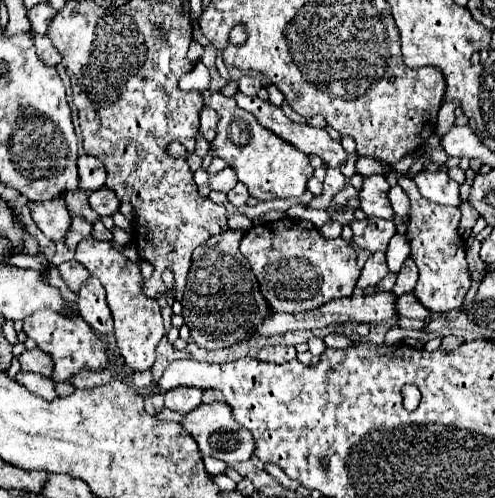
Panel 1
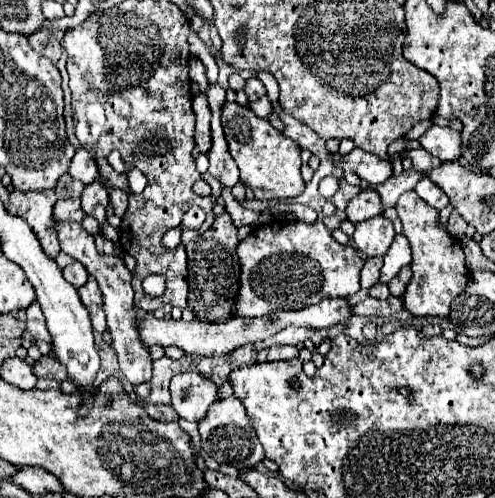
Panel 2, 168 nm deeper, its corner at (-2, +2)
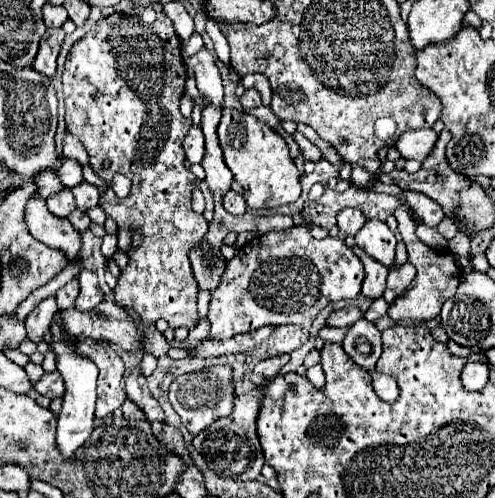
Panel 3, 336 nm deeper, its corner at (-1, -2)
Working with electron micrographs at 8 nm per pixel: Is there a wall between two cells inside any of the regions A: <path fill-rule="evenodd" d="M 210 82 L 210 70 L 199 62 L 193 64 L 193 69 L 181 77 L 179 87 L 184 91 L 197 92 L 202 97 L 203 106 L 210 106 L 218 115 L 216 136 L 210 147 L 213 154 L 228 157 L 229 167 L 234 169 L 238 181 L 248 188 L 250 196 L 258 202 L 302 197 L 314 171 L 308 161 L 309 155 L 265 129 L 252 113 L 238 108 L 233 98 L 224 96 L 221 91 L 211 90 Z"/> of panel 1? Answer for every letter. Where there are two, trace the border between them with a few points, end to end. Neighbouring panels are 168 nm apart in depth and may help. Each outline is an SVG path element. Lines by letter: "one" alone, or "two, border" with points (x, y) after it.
A: one

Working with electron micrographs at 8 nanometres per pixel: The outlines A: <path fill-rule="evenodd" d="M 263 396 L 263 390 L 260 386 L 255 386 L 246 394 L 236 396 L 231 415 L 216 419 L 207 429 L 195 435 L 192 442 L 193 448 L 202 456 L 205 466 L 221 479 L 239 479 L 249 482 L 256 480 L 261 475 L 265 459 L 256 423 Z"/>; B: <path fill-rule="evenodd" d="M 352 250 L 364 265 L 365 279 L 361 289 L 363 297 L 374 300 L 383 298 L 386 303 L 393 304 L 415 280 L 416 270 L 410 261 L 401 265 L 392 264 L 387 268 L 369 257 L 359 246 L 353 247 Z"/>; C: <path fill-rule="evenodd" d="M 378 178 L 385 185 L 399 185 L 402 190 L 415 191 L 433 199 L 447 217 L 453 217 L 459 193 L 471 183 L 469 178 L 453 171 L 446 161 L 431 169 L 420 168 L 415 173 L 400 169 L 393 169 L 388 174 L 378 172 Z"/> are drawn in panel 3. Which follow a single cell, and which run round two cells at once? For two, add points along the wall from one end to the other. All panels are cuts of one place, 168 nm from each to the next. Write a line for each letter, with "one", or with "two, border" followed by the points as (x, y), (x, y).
A: one
B: two, border (388, 268), (386, 283), (382, 297)
C: one

